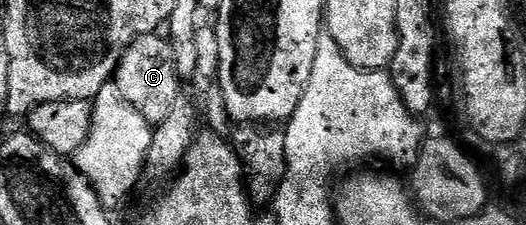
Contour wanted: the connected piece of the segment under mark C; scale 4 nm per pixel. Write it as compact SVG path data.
M155 33L142 35L132 41L122 55L117 69L114 71L113 83L120 89L124 101L128 101L151 125L157 125L172 113L172 105L176 105L180 94L180 80L176 69L176 57L170 48L169 38Z

